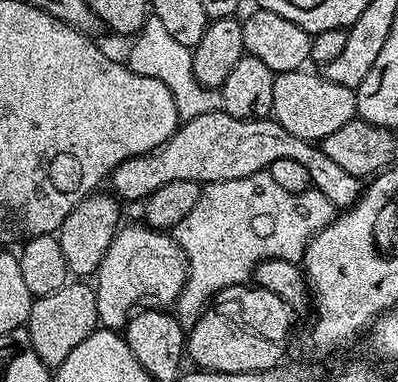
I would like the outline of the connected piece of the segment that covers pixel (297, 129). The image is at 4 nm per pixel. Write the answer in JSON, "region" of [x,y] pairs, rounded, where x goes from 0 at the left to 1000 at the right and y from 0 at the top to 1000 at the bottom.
{"region":[[[781,181],[731,183],[693,196],[693,249],[683,264],[688,306],[719,346],[759,356],[759,366],[794,377],[829,356],[847,335],[859,335],[882,309],[897,306],[894,241],[859,230],[814,204],[812,191],[781,194]]]}

